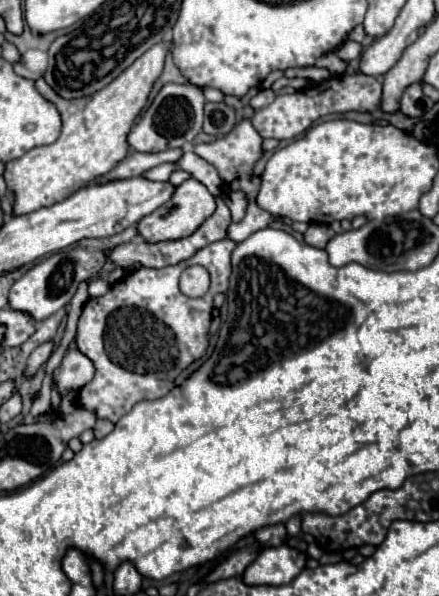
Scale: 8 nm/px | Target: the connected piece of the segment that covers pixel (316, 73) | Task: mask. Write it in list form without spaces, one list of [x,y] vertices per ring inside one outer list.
[[[289,68],[284,71],[286,78],[306,78],[306,80],[314,80],[314,82],[324,82],[326,78],[330,78],[332,74],[326,68]]]

